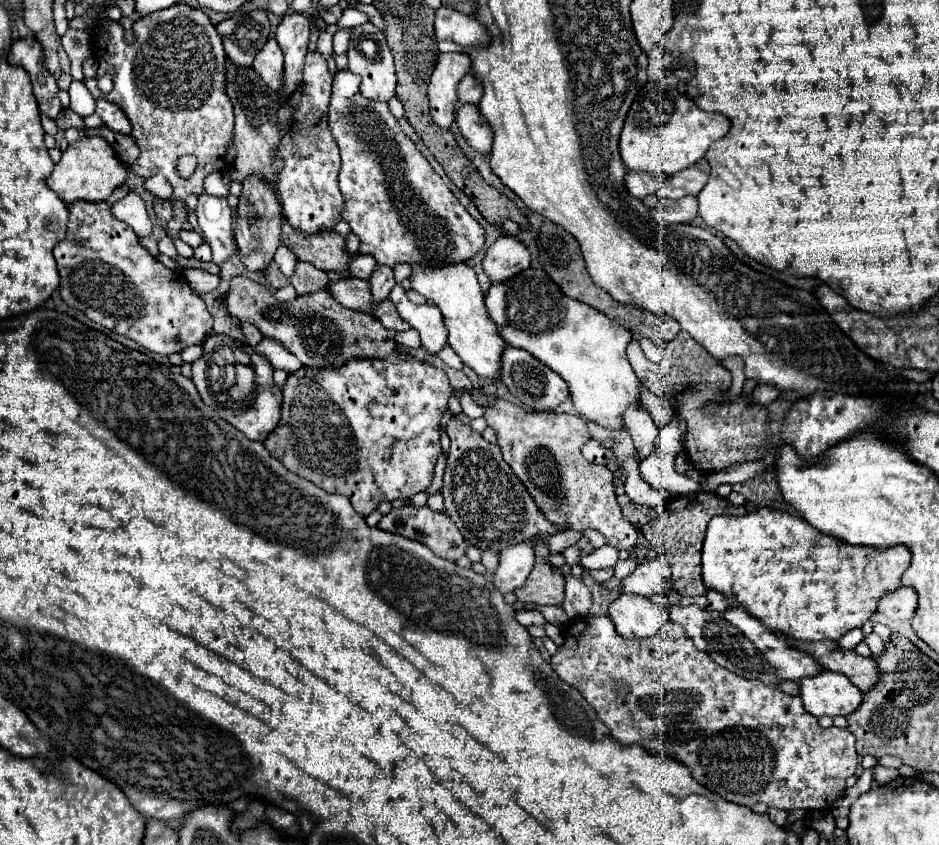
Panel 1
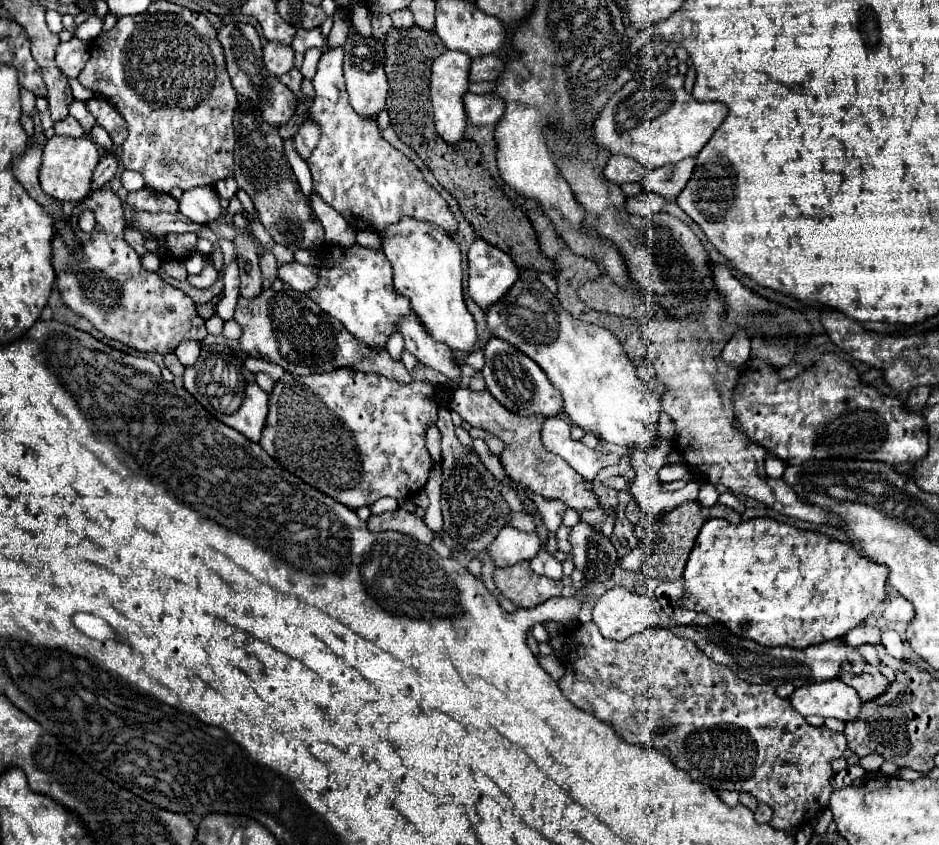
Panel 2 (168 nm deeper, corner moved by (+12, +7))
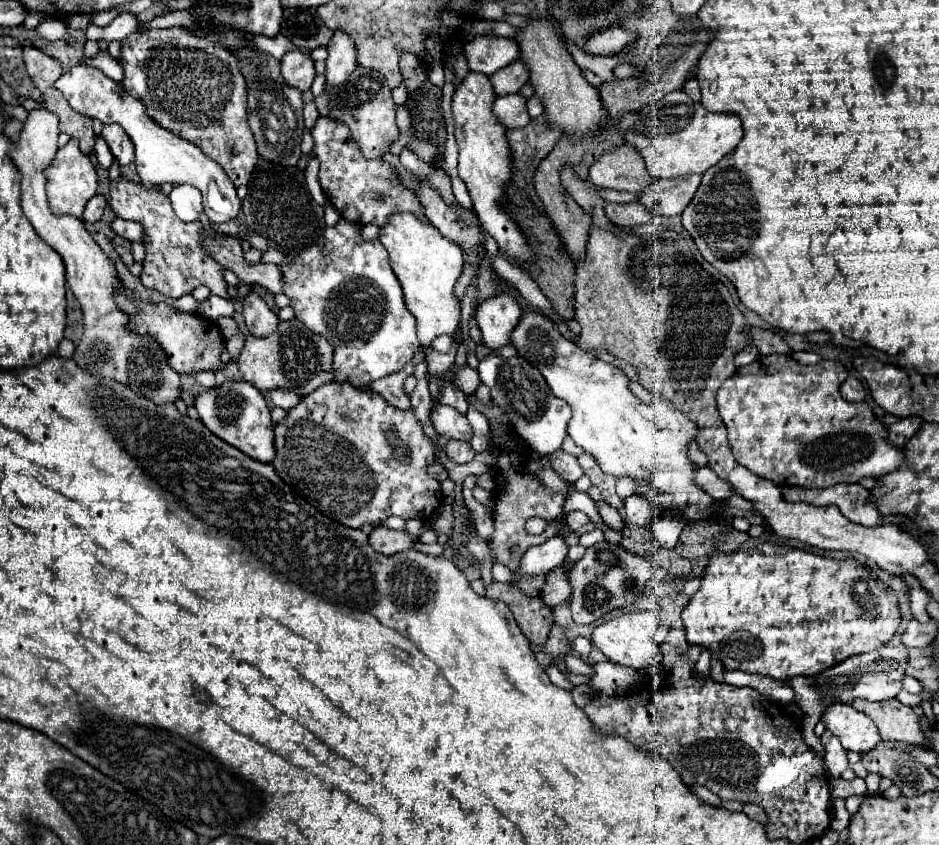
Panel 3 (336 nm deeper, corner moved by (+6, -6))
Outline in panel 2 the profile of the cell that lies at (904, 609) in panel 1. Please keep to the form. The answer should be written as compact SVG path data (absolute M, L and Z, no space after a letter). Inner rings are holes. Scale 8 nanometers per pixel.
M892 595L888 601L886 601L886 607L884 607L884 617L890 619L890 621L900 621L900 623L910 623L914 619L914 607L908 599L900 597L900 595Z

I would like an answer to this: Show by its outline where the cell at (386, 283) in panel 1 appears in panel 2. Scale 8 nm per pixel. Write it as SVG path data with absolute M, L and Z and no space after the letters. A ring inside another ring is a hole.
M358 243L352 245L352 247L338 247L338 249L336 247L328 247L328 249L324 249L318 255L318 263L314 265L314 269L318 271L318 283L316 283L314 289L308 291L308 297L312 301L316 301L316 305L320 307L322 313L338 319L368 349L384 351L386 349L386 341L390 339L390 335L398 331L400 319L408 315L410 301L394 291L392 267L390 267L390 261L384 257L382 249L374 251L374 249L366 249L366 247L358 245Z

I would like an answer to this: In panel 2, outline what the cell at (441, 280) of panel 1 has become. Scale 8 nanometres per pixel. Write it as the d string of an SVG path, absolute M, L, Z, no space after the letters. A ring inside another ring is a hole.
M402 217L378 235L382 239L382 251L394 269L394 289L410 299L412 313L420 317L430 337L444 341L452 351L472 349L478 335L476 321L468 313L462 297L462 255L458 243L444 229L412 217Z

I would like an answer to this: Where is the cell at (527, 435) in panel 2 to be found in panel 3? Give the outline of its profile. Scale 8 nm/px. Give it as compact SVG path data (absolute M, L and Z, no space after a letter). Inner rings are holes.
M438 406L432 410L432 422L438 434L444 434L448 438L456 440L472 440L472 426L464 414L458 414L452 406Z

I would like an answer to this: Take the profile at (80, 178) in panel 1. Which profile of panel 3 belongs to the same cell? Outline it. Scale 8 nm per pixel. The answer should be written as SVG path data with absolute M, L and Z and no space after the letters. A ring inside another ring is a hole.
M70 140L64 148L56 152L56 158L48 170L48 184L46 184L46 194L48 194L48 204L54 214L72 214L82 218L86 202L96 194L98 190L98 172L92 164L92 160L80 152L78 140Z

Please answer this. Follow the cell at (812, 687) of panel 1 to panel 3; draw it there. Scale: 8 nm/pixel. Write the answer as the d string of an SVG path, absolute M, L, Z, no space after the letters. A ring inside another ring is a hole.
M852 704L828 706L822 712L820 722L842 742L846 750L866 752L866 750L872 750L880 740L880 734L874 722L866 714L854 710Z

